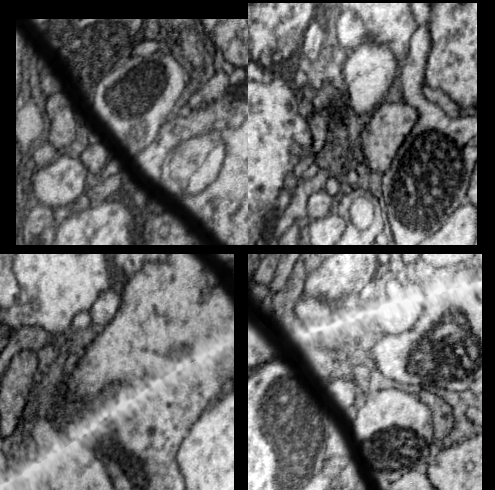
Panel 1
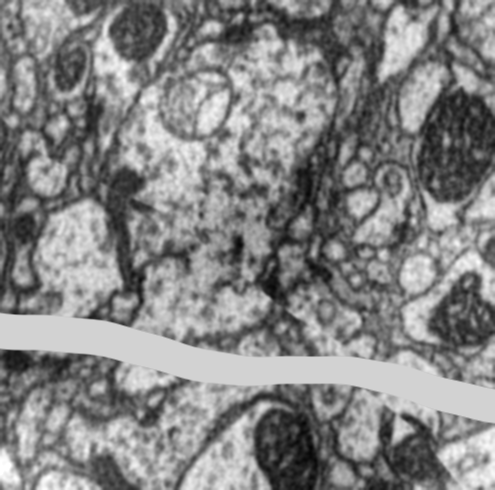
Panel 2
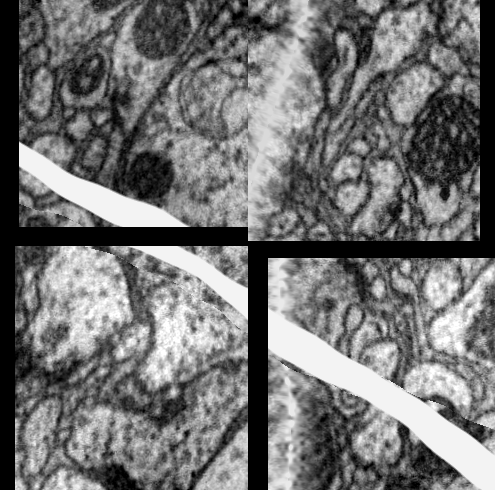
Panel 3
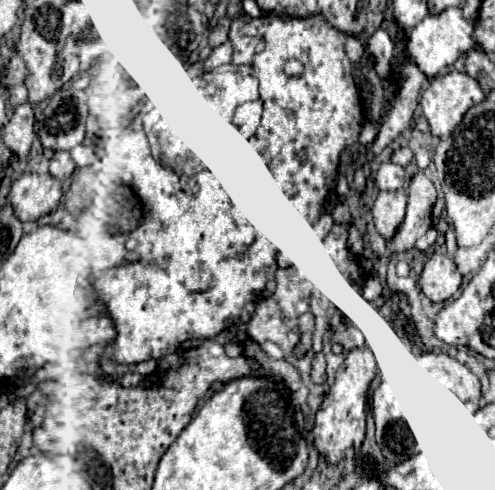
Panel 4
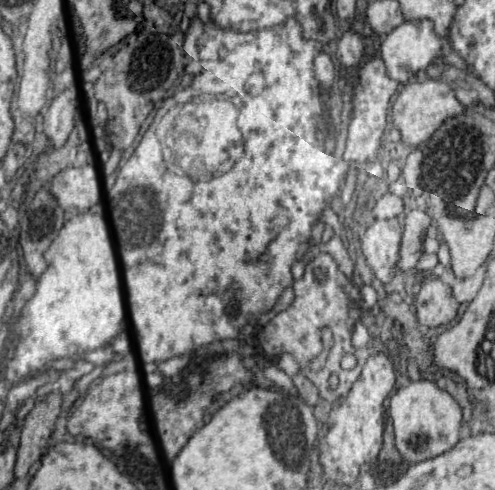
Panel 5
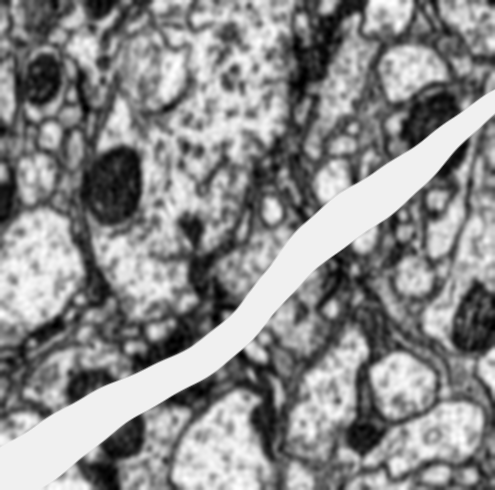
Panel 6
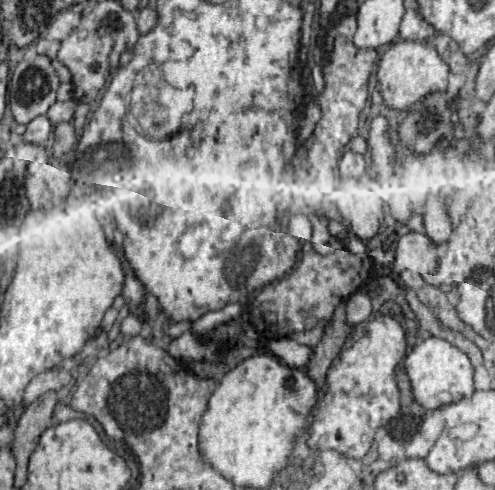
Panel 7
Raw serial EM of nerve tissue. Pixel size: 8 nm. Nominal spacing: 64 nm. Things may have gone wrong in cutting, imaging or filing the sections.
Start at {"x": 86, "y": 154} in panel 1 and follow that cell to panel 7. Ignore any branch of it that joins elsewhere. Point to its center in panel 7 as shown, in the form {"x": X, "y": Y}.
{"x": 37, "y": 132}

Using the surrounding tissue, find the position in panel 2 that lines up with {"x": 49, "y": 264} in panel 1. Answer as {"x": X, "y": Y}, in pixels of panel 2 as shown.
{"x": 66, "y": 260}

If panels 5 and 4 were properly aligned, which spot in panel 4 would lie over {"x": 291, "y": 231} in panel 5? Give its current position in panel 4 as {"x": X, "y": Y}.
{"x": 306, "y": 201}

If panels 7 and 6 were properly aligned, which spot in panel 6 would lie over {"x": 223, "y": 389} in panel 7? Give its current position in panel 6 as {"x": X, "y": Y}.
{"x": 202, "y": 417}

